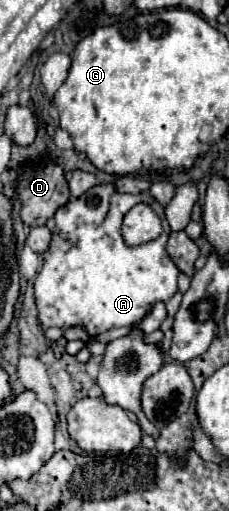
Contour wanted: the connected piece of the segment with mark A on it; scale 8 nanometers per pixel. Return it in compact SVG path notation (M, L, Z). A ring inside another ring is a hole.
M115 192L111 197L109 213L107 213L105 221L97 227L83 229L83 227L73 227L71 223L67 225L65 223L65 207L57 209L55 221L57 221L57 229L53 233L51 247L45 253L43 267L35 279L35 303L37 303L37 311L39 311L39 321L43 323L43 327L55 325L55 327L67 329L71 325L79 325L89 335L99 335L99 333L105 333L115 327L135 325L151 309L153 303L169 301L177 293L179 269L175 267L175 263L169 259L169 255L165 251L165 243L169 237L169 223L163 217L163 207L151 195L147 195L147 193L121 195L121 193ZM139 203L147 203L151 209L155 209L157 215L161 215L163 233L155 241L149 241L141 247L127 247L123 241L123 235L121 235L123 218L131 207L135 207Z

